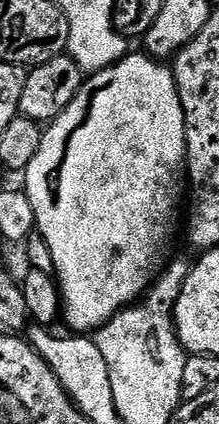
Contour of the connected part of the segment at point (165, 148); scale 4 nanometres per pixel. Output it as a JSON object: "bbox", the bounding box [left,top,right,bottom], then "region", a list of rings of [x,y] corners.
{"bbox":[24,52,186,335],"region":[[[131,52],[129,55],[102,69],[99,73],[89,74],[83,80],[80,91],[68,103],[68,107],[60,116],[49,122],[42,134],[40,151],[36,151],[36,159],[24,171],[26,185],[24,191],[32,203],[32,211],[36,215],[36,232],[42,236],[44,243],[52,251],[53,274],[58,283],[60,294],[60,313],[66,317],[67,330],[78,335],[86,335],[107,325],[117,313],[131,308],[158,280],[163,269],[171,260],[170,244],[174,241],[174,232],[179,232],[178,208],[184,205],[184,182],[186,175],[186,124],[184,123],[184,107],[180,103],[178,85],[174,81],[173,68],[166,69],[161,60],[155,59],[145,52]]]}

